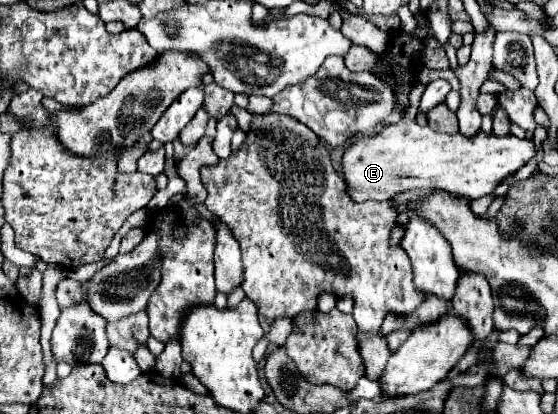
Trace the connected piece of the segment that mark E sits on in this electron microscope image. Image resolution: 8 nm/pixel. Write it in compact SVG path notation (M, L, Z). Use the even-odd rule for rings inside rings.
M399 121L395 125L387 125L381 133L375 137L363 137L355 139L343 153L343 179L347 185L347 193L351 201L361 203L367 199L375 201L389 201L397 193L411 191L411 189L443 189L449 193L457 193L469 199L479 199L483 195L489 195L497 183L521 169L531 157L535 155L535 145L529 139L517 139L515 135L509 137L495 137L495 135L485 135L479 131L473 139L465 139L461 133L447 135L447 133L437 133L429 127L423 127L419 123L405 123Z

